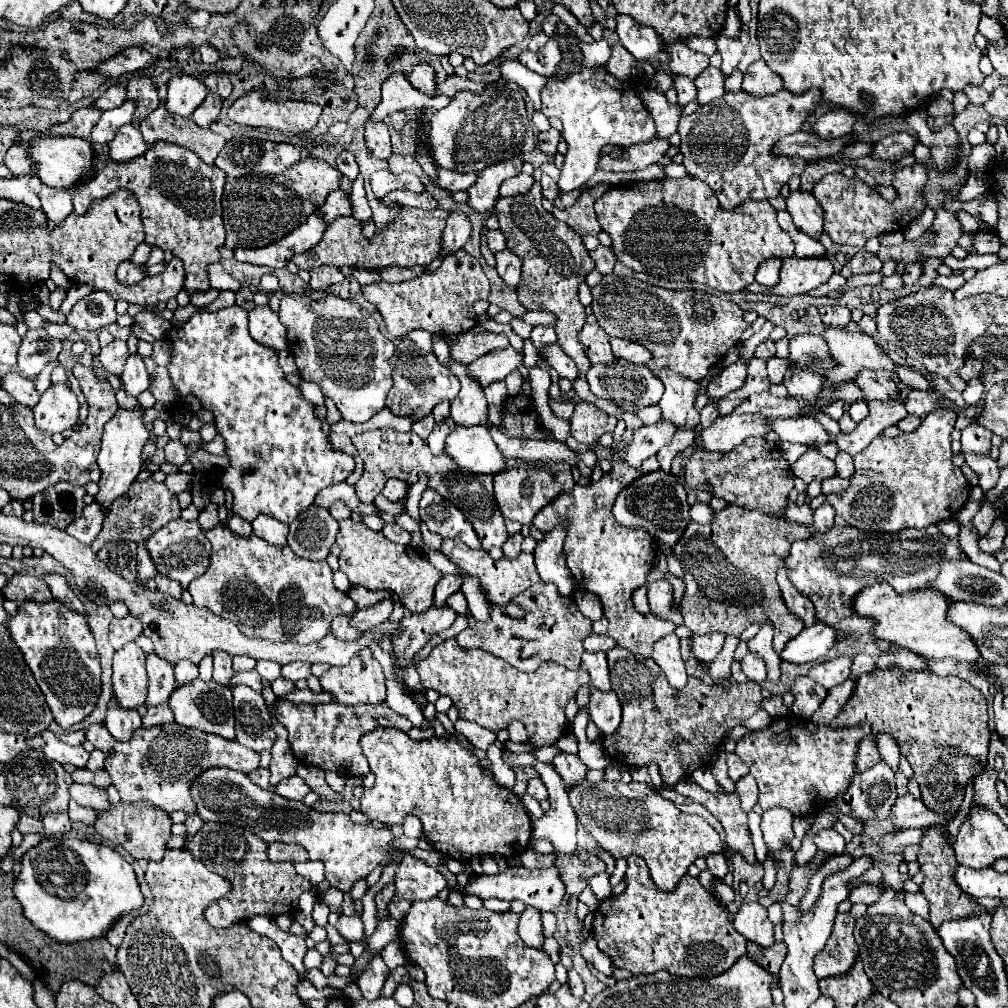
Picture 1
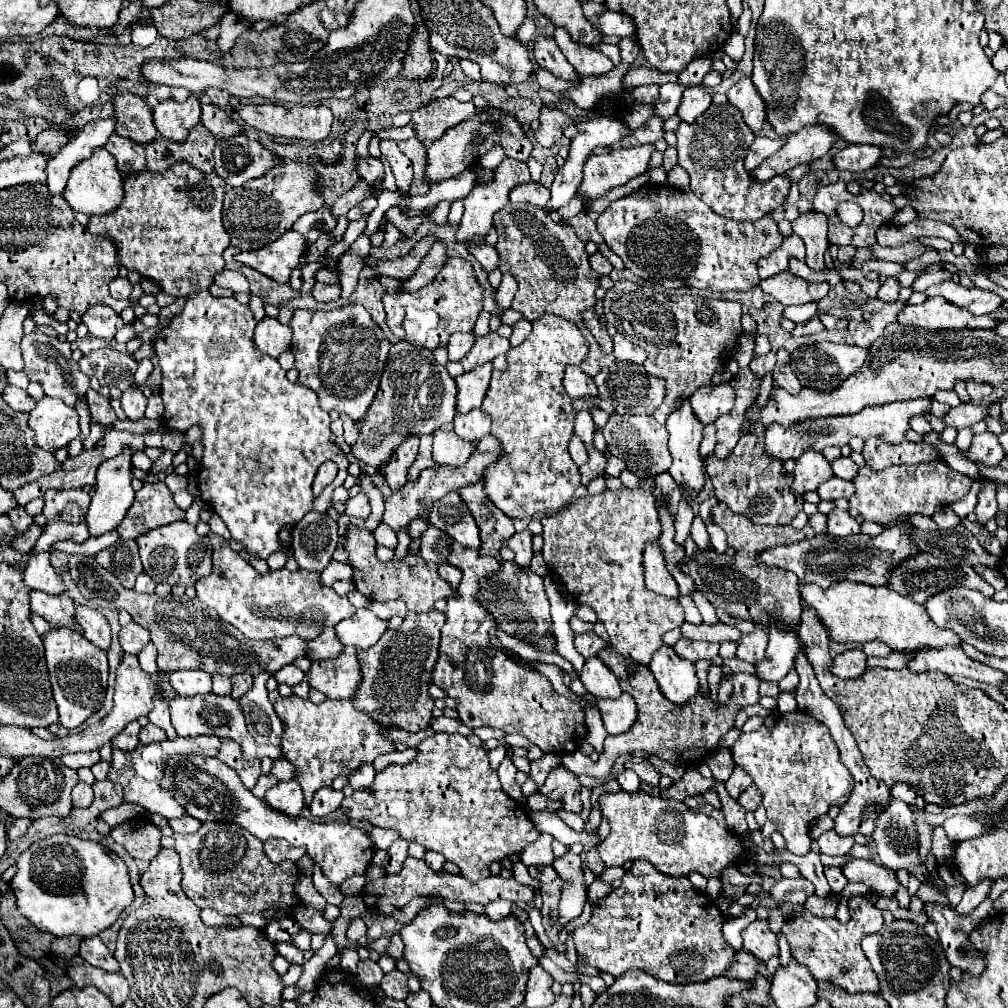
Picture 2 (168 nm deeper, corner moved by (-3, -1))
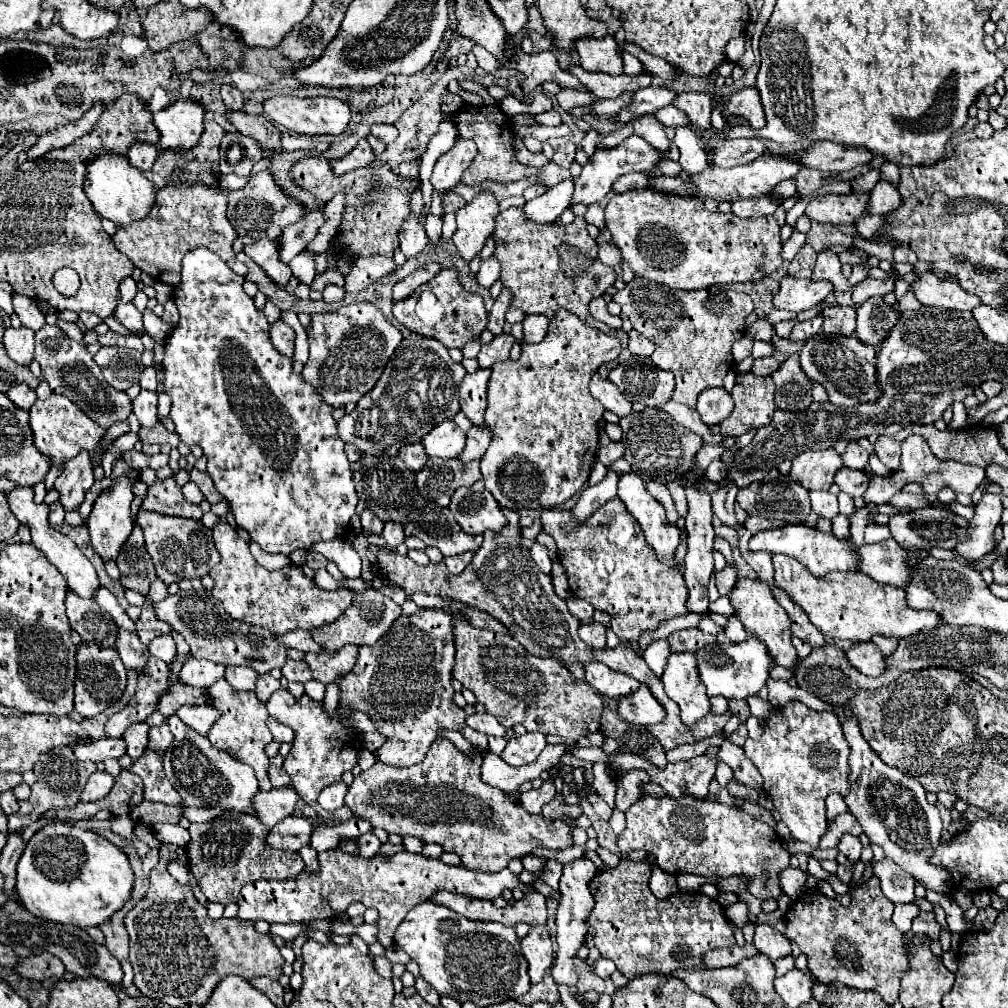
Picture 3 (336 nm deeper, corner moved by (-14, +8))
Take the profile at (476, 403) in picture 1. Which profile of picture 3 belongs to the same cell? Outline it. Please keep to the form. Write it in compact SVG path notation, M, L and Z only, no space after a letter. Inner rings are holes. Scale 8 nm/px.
M479 426L479 428L471 428L467 430L467 440L465 440L465 448L459 454L459 460L463 460L465 464L471 460L481 460L485 450L489 448L489 440L491 440L491 432L487 426Z

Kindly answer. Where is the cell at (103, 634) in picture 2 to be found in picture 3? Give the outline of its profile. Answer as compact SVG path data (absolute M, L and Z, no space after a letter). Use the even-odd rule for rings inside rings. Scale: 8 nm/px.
M119 628L117 634L117 652L125 664L127 670L135 670L137 674L143 672L147 660L149 660L149 648L139 640L137 634L131 634L127 630Z

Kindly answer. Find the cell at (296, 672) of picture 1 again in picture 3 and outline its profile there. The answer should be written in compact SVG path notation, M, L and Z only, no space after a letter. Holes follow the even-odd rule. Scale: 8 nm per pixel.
M287 660L285 666L281 668L283 676L289 680L289 682L309 682L313 676L311 676L311 670L307 668L305 660Z

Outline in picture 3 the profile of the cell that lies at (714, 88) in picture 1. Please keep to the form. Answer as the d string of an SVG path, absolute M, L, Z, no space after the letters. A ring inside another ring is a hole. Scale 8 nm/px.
M687 92L673 100L673 106L683 110L693 126L703 130L711 128L711 94L709 92Z

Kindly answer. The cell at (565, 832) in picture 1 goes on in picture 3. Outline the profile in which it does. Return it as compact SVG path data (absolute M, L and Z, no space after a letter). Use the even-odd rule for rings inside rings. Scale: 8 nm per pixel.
M575 860L565 864L563 868L563 876L561 876L561 900L559 900L559 908L557 908L557 960L553 966L553 980L555 984L565 984L565 986L573 986L577 984L577 974L573 970L573 958L577 950L583 945L585 941L585 918L593 908L593 894L589 890L589 882L591 878L597 874L597 866L587 860Z

